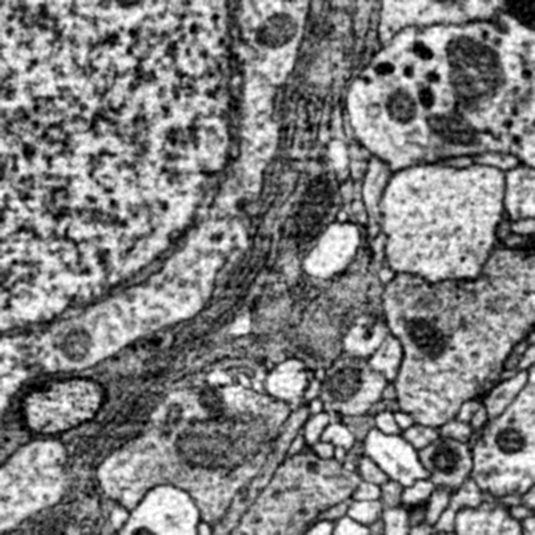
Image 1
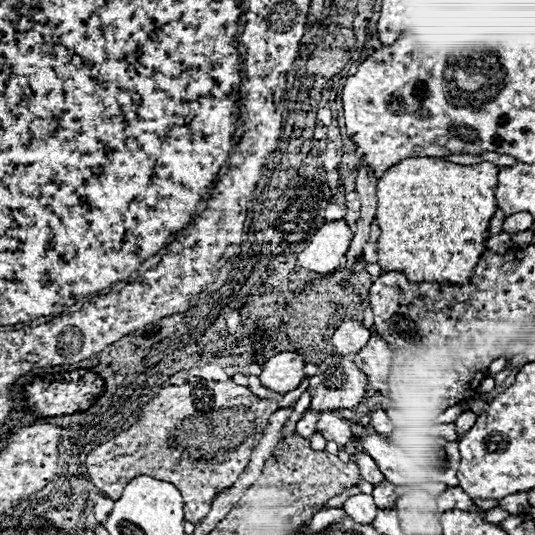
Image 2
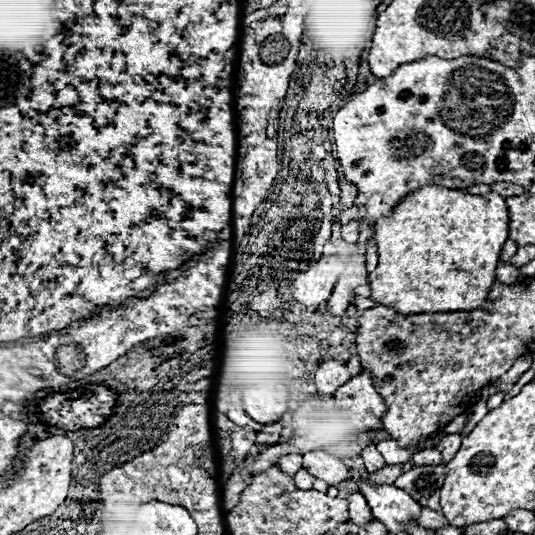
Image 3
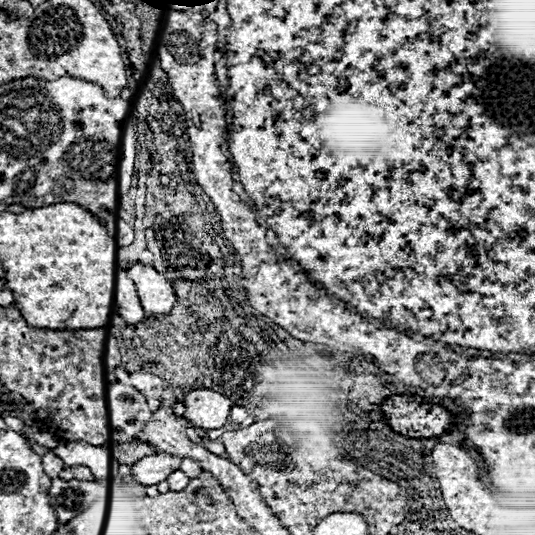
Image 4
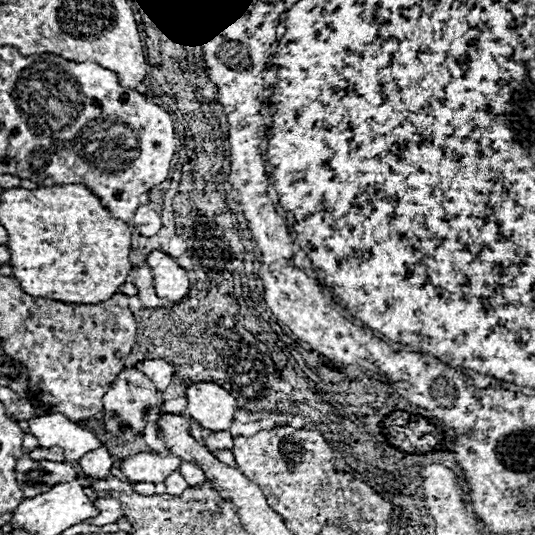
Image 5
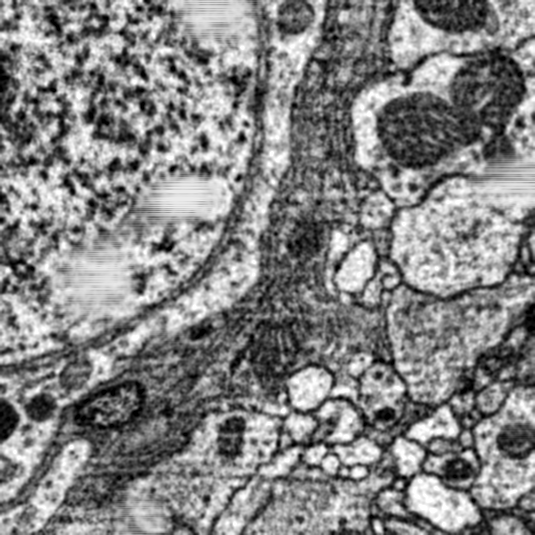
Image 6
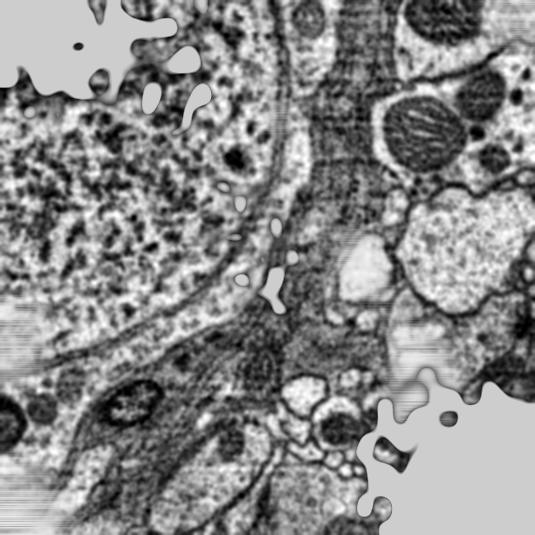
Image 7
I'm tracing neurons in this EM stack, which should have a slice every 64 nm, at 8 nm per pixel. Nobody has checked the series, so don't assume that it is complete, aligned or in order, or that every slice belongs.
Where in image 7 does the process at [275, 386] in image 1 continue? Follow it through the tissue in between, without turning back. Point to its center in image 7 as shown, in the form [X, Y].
[300, 396]

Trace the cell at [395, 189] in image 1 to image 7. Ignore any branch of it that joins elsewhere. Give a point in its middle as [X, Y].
[458, 249]

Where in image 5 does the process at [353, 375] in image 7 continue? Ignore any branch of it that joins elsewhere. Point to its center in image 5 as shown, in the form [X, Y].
[157, 371]

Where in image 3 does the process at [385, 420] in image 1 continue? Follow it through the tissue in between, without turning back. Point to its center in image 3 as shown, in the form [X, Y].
[373, 460]

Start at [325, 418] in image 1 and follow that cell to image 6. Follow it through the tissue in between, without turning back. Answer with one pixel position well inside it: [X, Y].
[313, 456]

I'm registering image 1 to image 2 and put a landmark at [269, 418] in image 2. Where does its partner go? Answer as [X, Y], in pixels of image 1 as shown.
[280, 427]

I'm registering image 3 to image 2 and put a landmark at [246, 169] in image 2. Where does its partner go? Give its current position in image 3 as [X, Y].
[243, 196]

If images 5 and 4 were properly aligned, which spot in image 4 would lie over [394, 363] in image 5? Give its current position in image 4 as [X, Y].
[377, 346]

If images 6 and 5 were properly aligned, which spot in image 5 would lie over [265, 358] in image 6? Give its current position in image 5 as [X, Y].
[257, 383]

